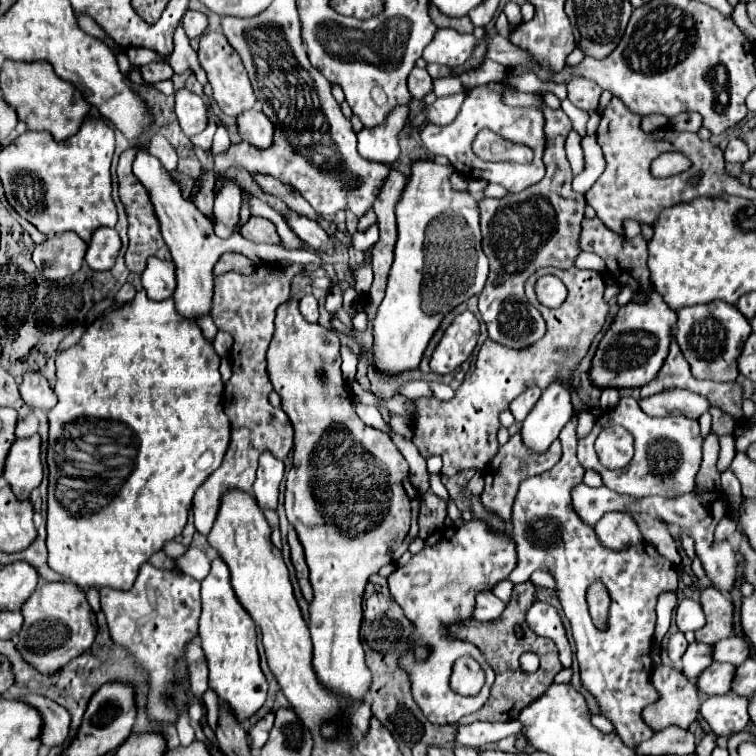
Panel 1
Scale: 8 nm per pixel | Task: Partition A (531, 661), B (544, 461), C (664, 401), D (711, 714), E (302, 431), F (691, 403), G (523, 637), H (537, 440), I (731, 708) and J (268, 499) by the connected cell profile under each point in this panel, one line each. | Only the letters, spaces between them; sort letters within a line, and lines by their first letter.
A
B
C F
D I
E
G
H
J

